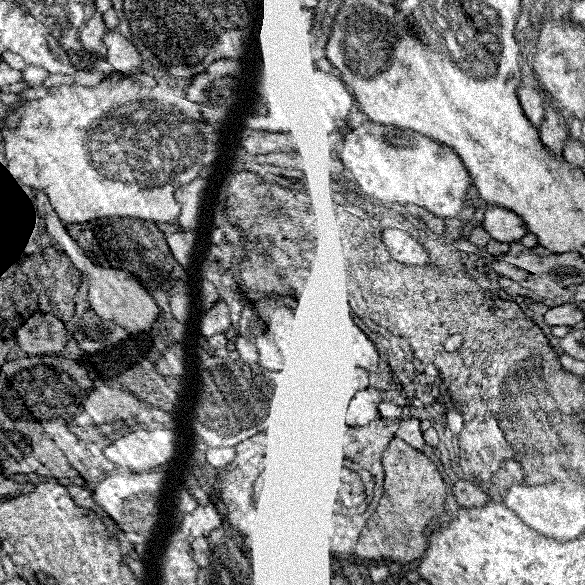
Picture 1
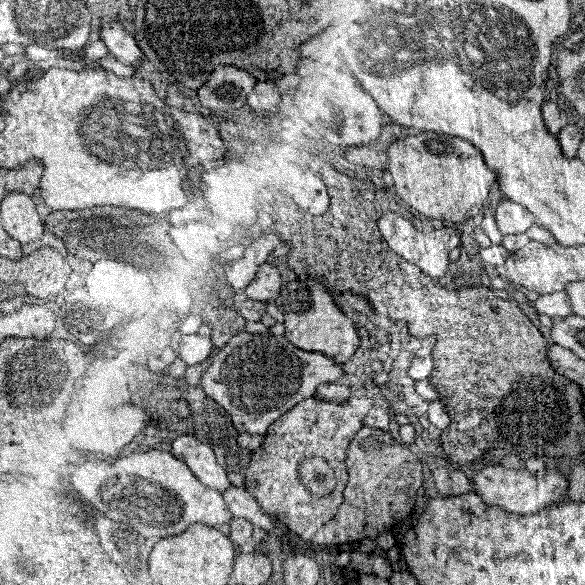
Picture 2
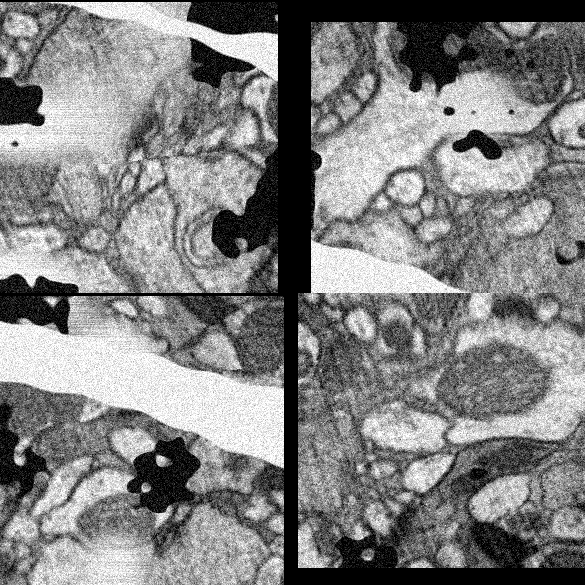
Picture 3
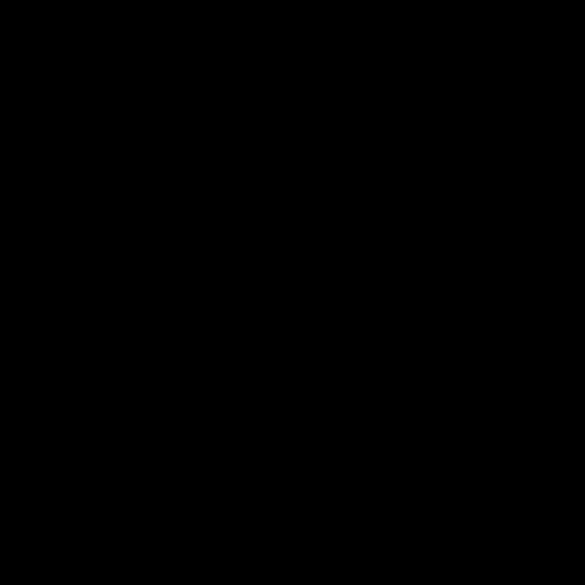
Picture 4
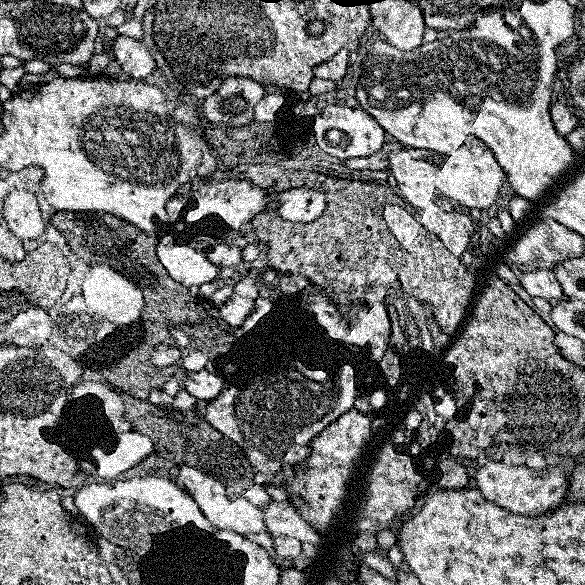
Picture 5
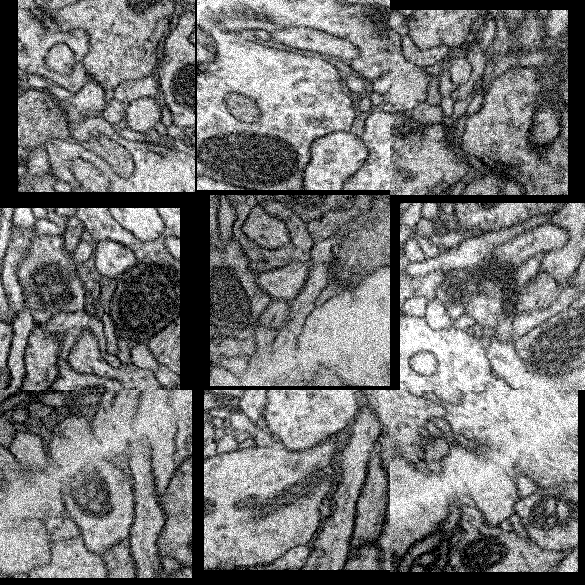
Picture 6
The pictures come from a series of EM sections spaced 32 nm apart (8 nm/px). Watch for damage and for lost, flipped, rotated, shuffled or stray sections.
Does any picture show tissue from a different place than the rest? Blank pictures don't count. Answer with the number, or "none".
6

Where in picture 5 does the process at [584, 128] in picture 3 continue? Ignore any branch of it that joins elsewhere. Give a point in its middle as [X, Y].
[349, 133]

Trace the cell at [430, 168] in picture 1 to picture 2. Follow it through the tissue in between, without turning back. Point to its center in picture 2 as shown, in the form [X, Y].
[440, 178]

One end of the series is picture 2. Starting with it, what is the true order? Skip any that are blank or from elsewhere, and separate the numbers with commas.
2, 5, 3, 1

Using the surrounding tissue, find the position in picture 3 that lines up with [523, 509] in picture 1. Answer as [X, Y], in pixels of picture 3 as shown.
[45, 247]

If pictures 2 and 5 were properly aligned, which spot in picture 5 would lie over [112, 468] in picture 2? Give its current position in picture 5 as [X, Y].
[112, 492]

